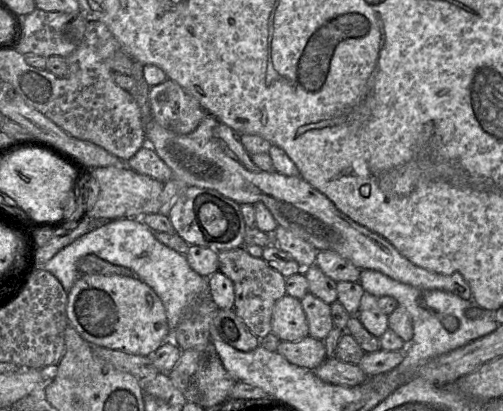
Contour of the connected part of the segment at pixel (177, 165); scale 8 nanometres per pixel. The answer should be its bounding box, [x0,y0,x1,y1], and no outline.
[144,113,472,300]

